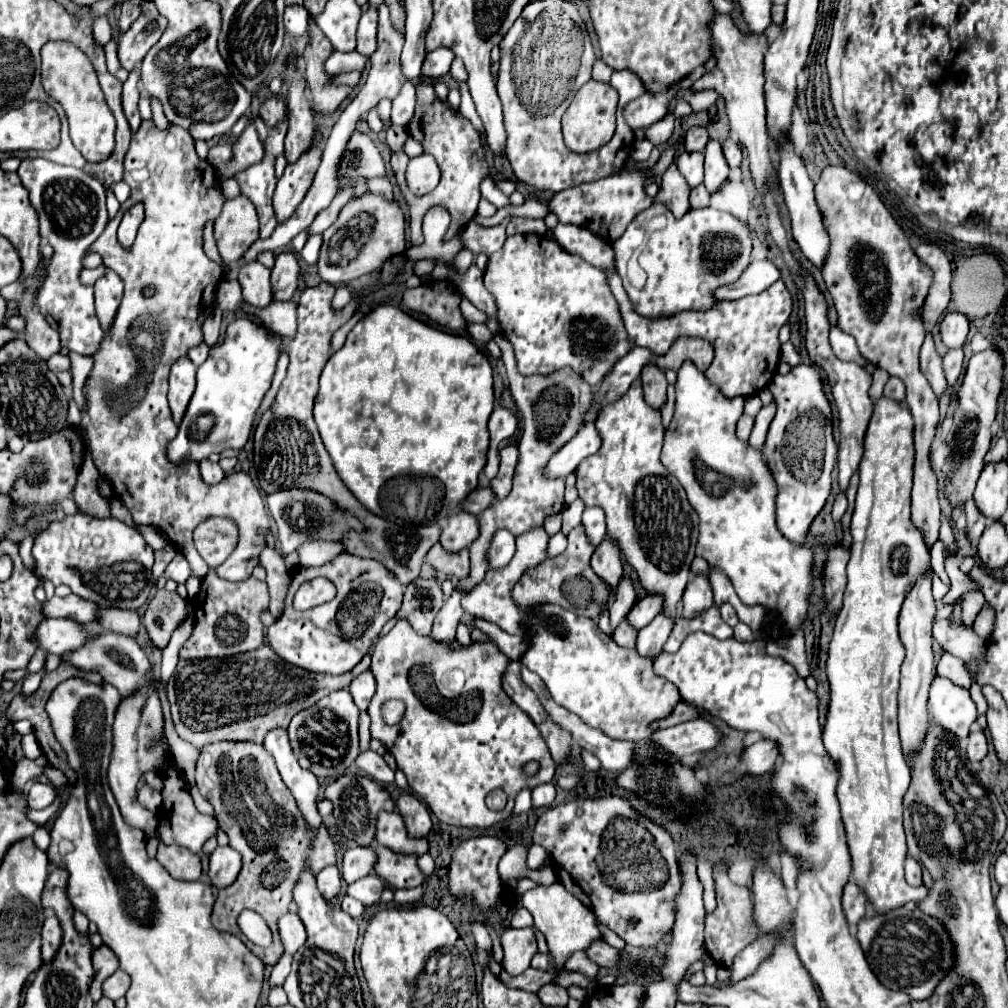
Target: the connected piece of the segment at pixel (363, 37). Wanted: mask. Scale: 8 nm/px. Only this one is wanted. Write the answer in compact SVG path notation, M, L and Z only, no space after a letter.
M369 8L362 13L356 33L356 50L370 57L377 47L378 12Z

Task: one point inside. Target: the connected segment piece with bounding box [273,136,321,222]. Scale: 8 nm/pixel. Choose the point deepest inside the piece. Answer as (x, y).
(291, 188)

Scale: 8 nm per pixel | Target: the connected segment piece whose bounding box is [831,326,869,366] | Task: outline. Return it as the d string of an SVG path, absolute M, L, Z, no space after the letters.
M837 326L831 328L831 346L833 346L833 352L837 354L837 358L841 358L841 360L849 360L849 362L855 362L855 364L861 364L861 366L867 366L867 364L869 364L869 362L859 354L853 336L845 334L845 332L843 332L841 328L837 328Z

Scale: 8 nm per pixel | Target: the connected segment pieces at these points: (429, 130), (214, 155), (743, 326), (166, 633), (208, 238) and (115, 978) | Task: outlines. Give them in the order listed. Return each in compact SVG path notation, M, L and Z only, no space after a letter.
M419 80L415 84L415 88L417 88L417 108L415 108L413 118L407 124L407 130L409 130L409 134L417 142L421 142L425 152L435 156L435 160L437 160L437 164L441 168L441 182L439 182L439 186L433 192L417 198L405 186L405 168L407 168L409 156L405 152L393 152L391 168L395 172L399 190L401 190L407 206L409 206L411 244L419 246L419 244L423 244L423 232L421 232L423 216L433 206L443 206L451 214L451 226L449 226L449 232L445 234L445 240L451 240L453 236L457 236L457 232L461 228L465 228L465 224L469 224L473 220L473 216L477 214L477 204L481 200L481 182L490 174L490 170L487 164L486 153L480 144L480 135L476 131L475 126L462 115L453 113L447 102L441 102L437 98L433 82Z
M217 144L217 146L213 146L213 148L209 150L207 160L209 160L209 164L213 164L213 166L217 166L217 164L221 164L221 162L229 162L229 160L231 160L231 148L229 148L229 144Z
M607 274L607 280L611 286L611 292L619 302L627 334L635 342L635 346L649 348L655 356L661 356L669 350L669 346L677 336L685 334L685 336L707 338L715 346L715 358L707 368L707 378L713 384L717 384L727 398L753 396L761 392L775 376L777 364L781 358L781 352L779 352L781 344L777 340L777 334L779 334L779 328L787 322L793 306L791 294L787 292L783 280L777 280L761 294L745 296L733 302L717 302L707 312L679 312L673 316L653 318L653 320L645 316L637 316L617 274Z
M159 590L155 594L143 616L145 628L151 640L159 648L167 646L171 634L181 626L185 618L187 618L187 600L179 598L177 592L167 592L167 590Z
M207 222L207 224L205 224L205 228L203 228L203 250L205 250L205 254L207 254L211 260L215 260L215 262L223 268L223 276L227 278L229 266L225 266L225 264L223 264L223 260L221 260L221 256L219 256L219 252L217 252L215 238L213 238L213 222Z
M117 970L113 972L105 982L103 982L103 994L111 1000L117 1000L121 996L125 996L125 992L129 990L129 976L125 976L125 972Z

